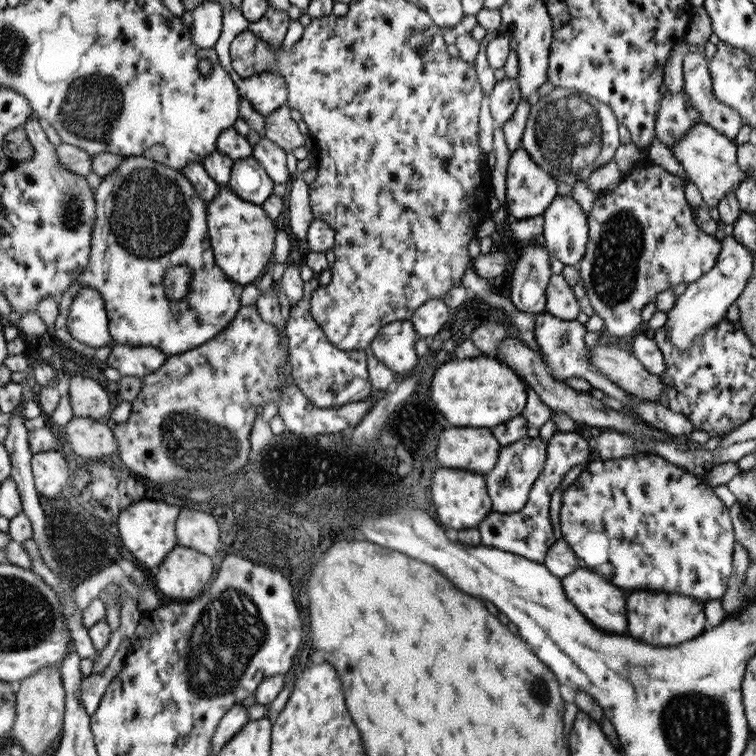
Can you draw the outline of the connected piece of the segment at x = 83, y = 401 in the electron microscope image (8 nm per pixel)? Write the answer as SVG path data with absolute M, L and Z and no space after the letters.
M76 375L70 378L66 392L72 414L103 421L109 413L109 396L94 379Z

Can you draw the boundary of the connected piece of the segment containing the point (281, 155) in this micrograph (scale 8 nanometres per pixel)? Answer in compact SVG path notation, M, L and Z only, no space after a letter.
M260 138L257 146L252 148L252 158L264 168L274 184L285 184L289 174L285 167L286 152L266 138Z

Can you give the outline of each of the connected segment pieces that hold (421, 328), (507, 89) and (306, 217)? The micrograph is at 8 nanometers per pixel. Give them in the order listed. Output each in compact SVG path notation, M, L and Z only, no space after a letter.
M431 299L414 309L410 316L416 336L426 337L437 334L449 316L449 307L442 300Z
M504 77L503 80L493 86L493 90L487 96L487 102L489 102L491 119L496 126L501 127L504 122L511 118L520 98L518 84L515 79Z
M301 178L291 181L289 196L287 196L287 210L289 230L297 239L303 239L309 223L314 218L308 205L308 185Z

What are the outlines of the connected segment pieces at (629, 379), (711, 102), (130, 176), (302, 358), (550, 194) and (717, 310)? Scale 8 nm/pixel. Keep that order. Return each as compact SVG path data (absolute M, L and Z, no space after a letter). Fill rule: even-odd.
M597 345L588 350L588 360L621 390L639 400L658 402L664 394L662 380L651 374L631 352L613 345Z
M691 52L683 56L683 94L699 111L700 122L733 141L743 125L741 117L736 110L721 104L713 97L707 66L707 61L699 52Z
M127 155L123 158L123 162L113 167L111 172L108 172L105 176L102 176L101 181L93 193L95 201L95 220L92 226L90 247L88 254L88 265L83 271L79 272L75 277L75 280L65 289L65 292L57 298L58 313L54 322L53 328L51 328L52 334L59 340L65 342L66 346L72 351L75 351L81 355L91 356L97 358L101 362L105 362L106 356L110 353L110 348L113 345L129 345L129 346L152 346L161 351L166 356L177 355L181 352L185 352L207 342L209 339L219 334L235 316L235 313L240 309L239 298L241 296L241 285L233 282L231 279L224 275L224 272L215 264L214 256L210 247L208 234L206 233L206 203L202 198L196 195L195 189L191 186L191 183L180 173L180 171L169 168L167 165L153 160L147 160L142 155ZM185 265L191 271L191 278L189 284L187 284L187 294L179 300L167 299L165 292L163 292L164 284L162 283L165 271L172 266ZM82 286L93 287L93 290L99 292L99 296L103 301L103 306L108 320L108 333L110 336L111 345L103 345L100 347L92 347L75 340L66 331L66 314L68 306L73 302L75 294L79 292Z
M311 278L305 281L302 289L302 298L294 306L291 305L284 324L285 343L288 348L287 364L292 382L317 408L337 408L369 398L371 387L366 373L366 352L335 348L310 315L310 297L314 291L320 289L318 280Z
M517 148L509 156L505 175L505 209L510 219L523 220L537 215L549 206L549 203L557 195L557 179L541 170L529 159L525 150Z
M731 235L726 236L721 241L720 251L713 268L686 285L685 292L677 296L674 305L669 312L666 312L664 322L664 333L677 350L686 350L696 336L705 334L708 328L716 326L718 322L726 318L728 308L736 302L747 284L747 277L752 270L752 255L753 252L737 244Z

